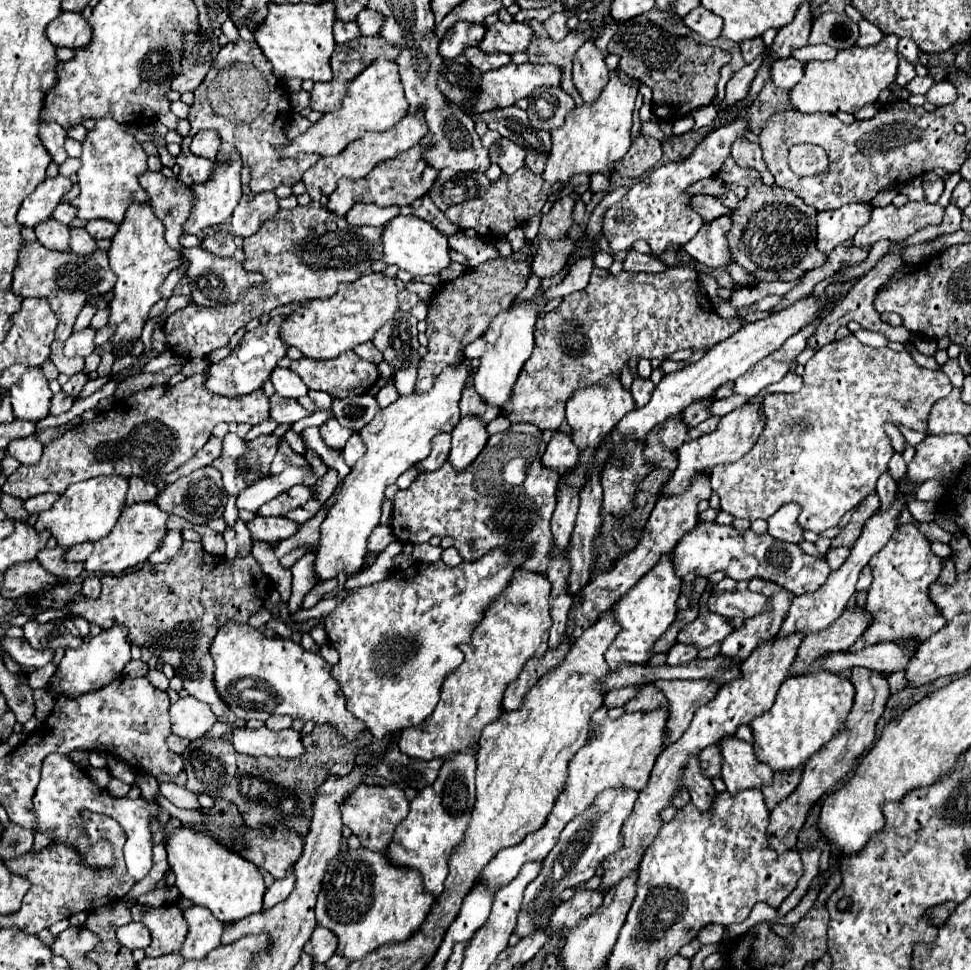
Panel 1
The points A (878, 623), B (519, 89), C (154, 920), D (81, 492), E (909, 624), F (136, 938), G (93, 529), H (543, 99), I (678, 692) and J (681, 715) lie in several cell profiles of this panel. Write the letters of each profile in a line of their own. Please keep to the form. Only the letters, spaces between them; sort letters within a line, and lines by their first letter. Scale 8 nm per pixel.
A E
B
C
D G
F
H
I J

